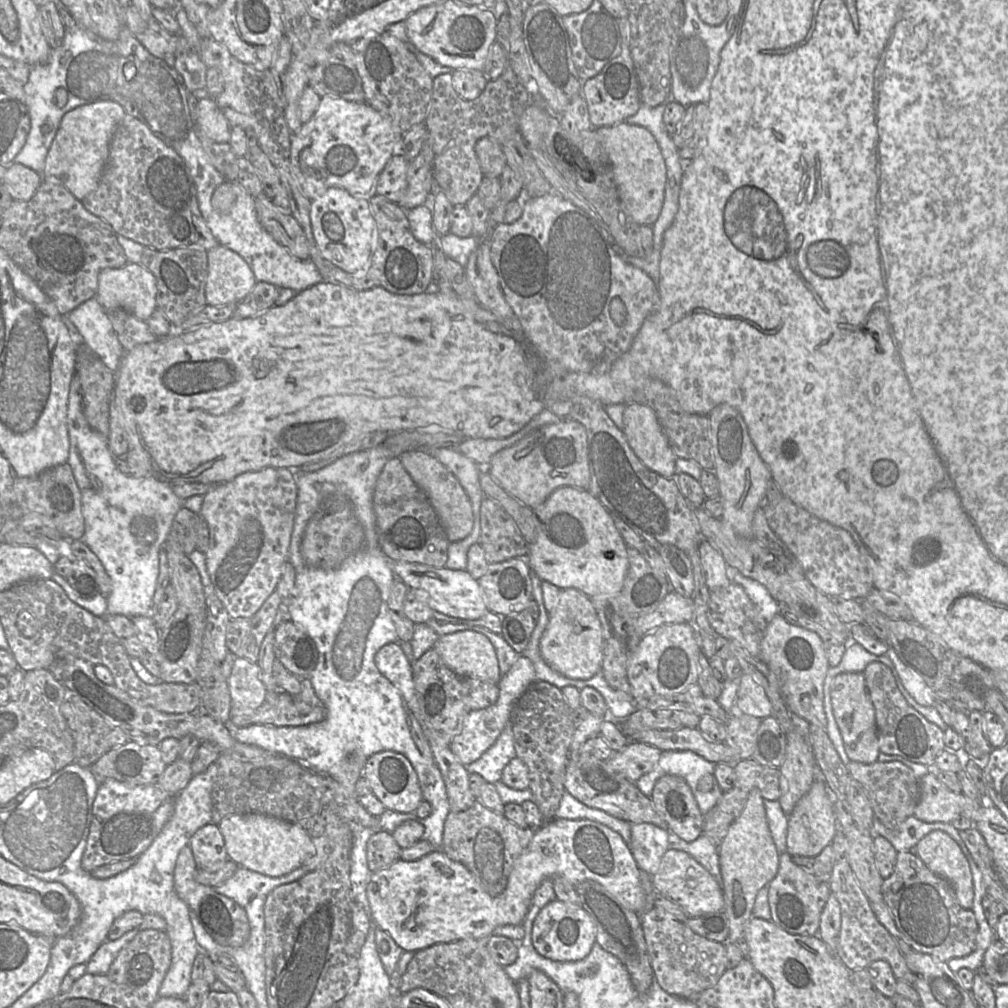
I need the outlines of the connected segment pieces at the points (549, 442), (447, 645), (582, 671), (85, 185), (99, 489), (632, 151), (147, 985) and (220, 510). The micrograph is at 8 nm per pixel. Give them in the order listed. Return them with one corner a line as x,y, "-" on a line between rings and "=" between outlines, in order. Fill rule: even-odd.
569,418
540,427
515,445
496,453
489,463
489,472
503,489
532,509
544,503
559,487
589,490
586,430
581,423
=
459,631
440,636
434,648
445,665
459,676
495,684
502,676
495,648
481,633
=
574,588
560,591
558,603
549,614
540,640
540,653
553,670
571,679
587,680
601,671
602,628
593,603
587,595
=
113,101
95,102
67,112
47,153
42,176
59,183
78,200
83,200
97,188
109,157
110,142
126,115
123,107
=
74,375
68,397
67,429
69,435
69,456
67,464
71,467
82,497
82,513
85,521
85,533
83,542
96,554
103,564
112,582
112,591
107,598
106,615
122,615
132,619
135,616
150,617
153,608
153,597
156,589
156,582
159,574
159,554
164,542
167,540
176,513
182,508
182,501
172,490
172,485
159,478
155,474
145,477
134,477
125,475
118,470
114,462
114,455
109,449
108,437
103,436
94,430
88,423
83,410
83,397
78,378
=
626,122
593,131
611,163
623,210
637,224
652,226
660,215
667,182
665,160
655,137
645,127
=
143,930
119,951
106,976
129,989
149,1007
159,997
160,986
171,966
171,958
171,942
166,932
=
264,468
245,472
234,479
216,484
203,496
199,515
210,532
209,549
204,554
215,593
231,619
250,619
265,600
276,591
283,566
288,562
294,527
298,489
296,471
287,468

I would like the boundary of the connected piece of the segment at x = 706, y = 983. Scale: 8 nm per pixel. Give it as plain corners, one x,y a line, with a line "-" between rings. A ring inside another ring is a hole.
654,906
640,914
653,979
668,994
685,1000
695,1000
703,991
713,987
727,969
725,945
707,940
663,908

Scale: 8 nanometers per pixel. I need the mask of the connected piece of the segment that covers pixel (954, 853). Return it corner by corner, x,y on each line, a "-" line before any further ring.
931,831
915,846
916,856
935,874
948,880
961,906
972,909
974,884
971,868
959,845
945,832

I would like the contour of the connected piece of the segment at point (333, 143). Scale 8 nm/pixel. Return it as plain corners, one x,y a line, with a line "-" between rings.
323,96
310,120
304,123
297,133
293,133
290,149
292,174
304,196
310,200
321,197
332,187
341,188
356,198
368,200
376,194
379,174
400,150
402,134
394,122
365,103

